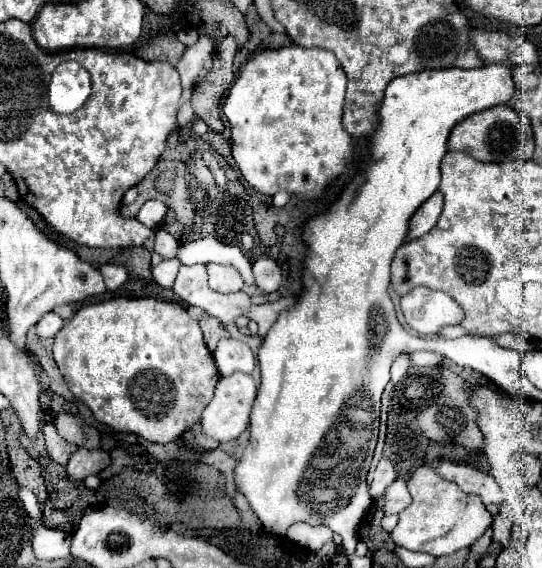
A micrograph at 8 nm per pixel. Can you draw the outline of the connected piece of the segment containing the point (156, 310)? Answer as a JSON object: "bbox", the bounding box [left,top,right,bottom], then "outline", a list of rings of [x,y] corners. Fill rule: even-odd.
{"bbox":[53,296,219,444],"outline":[[[119,296],[83,306],[57,332],[53,356],[73,396],[87,404],[99,422],[117,432],[133,432],[161,444],[177,440],[191,424],[199,422],[219,382],[213,356],[203,342],[199,324],[179,304],[155,298]]]}

